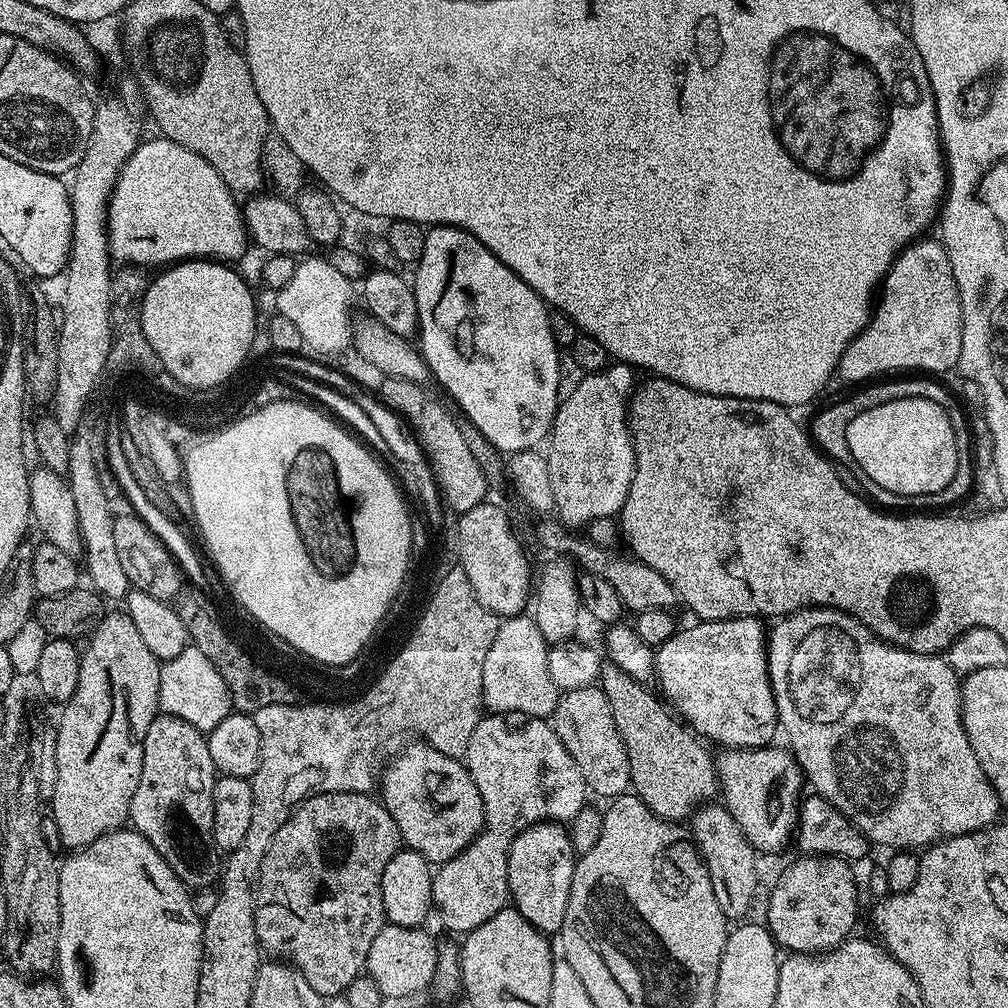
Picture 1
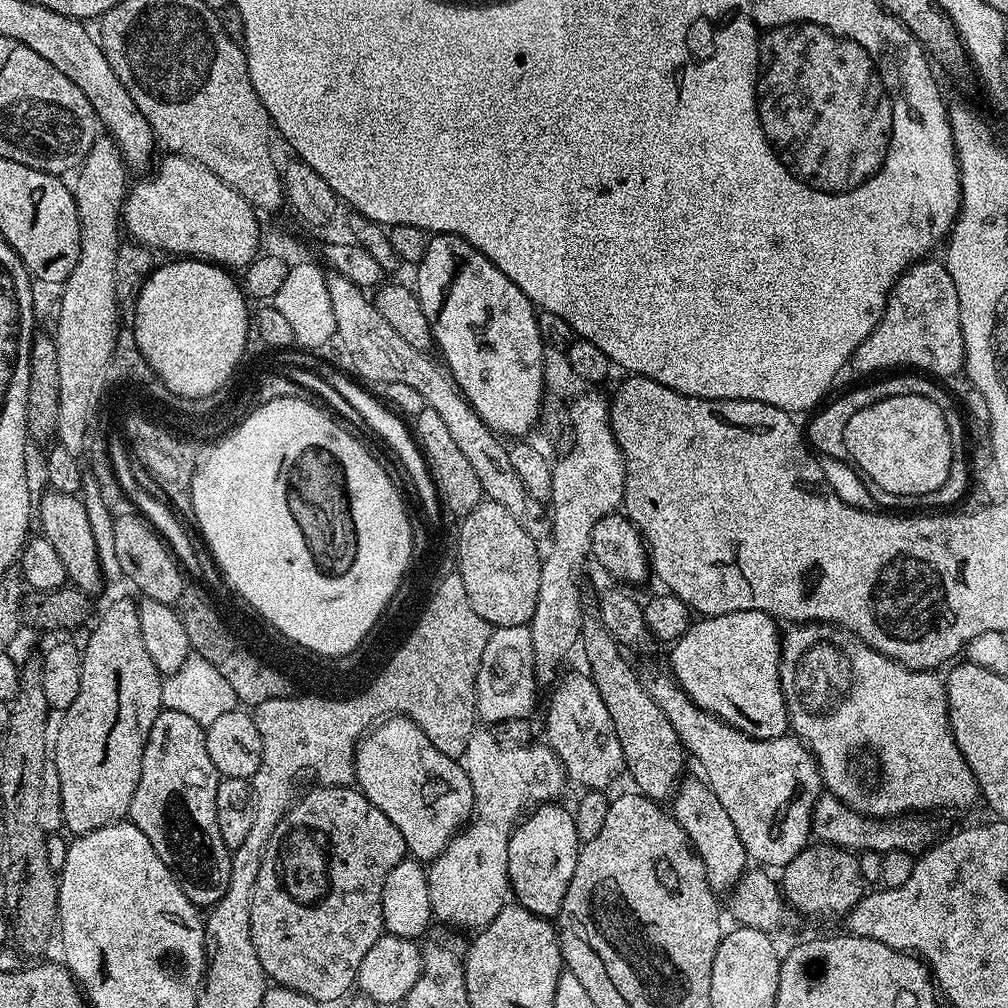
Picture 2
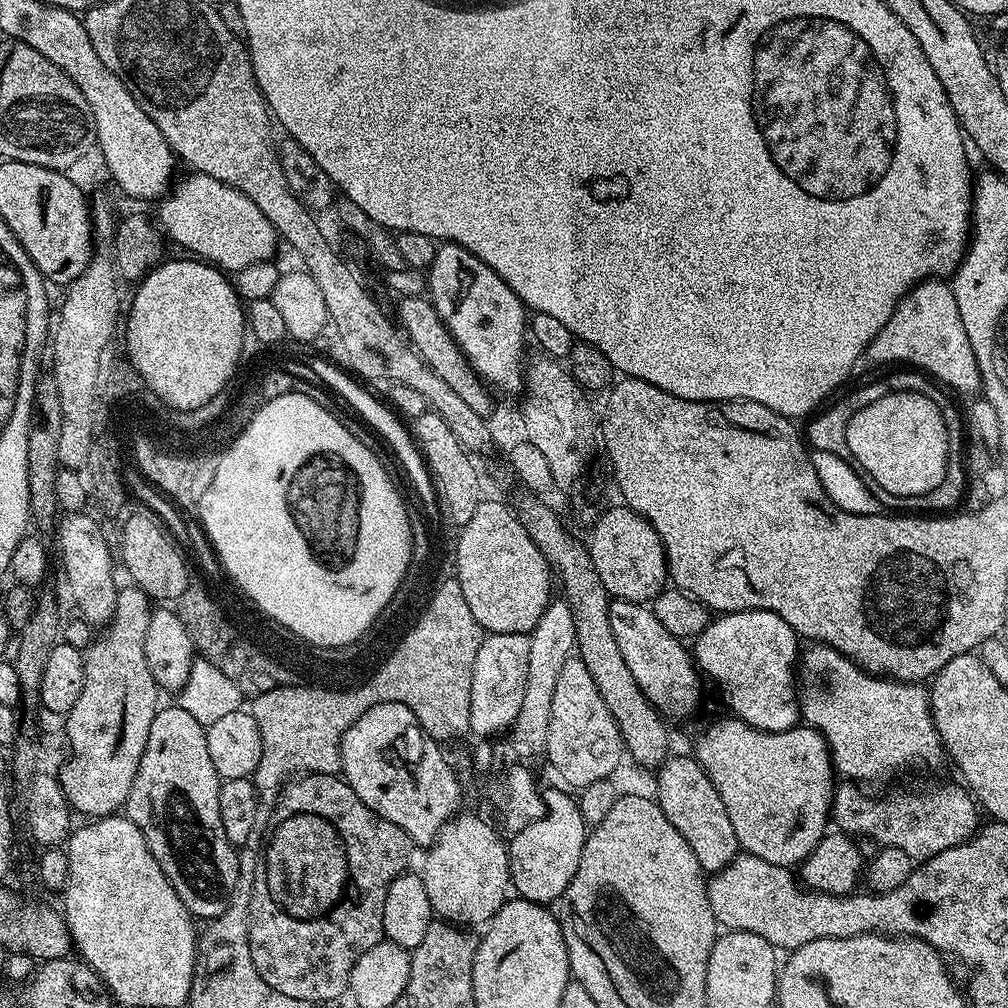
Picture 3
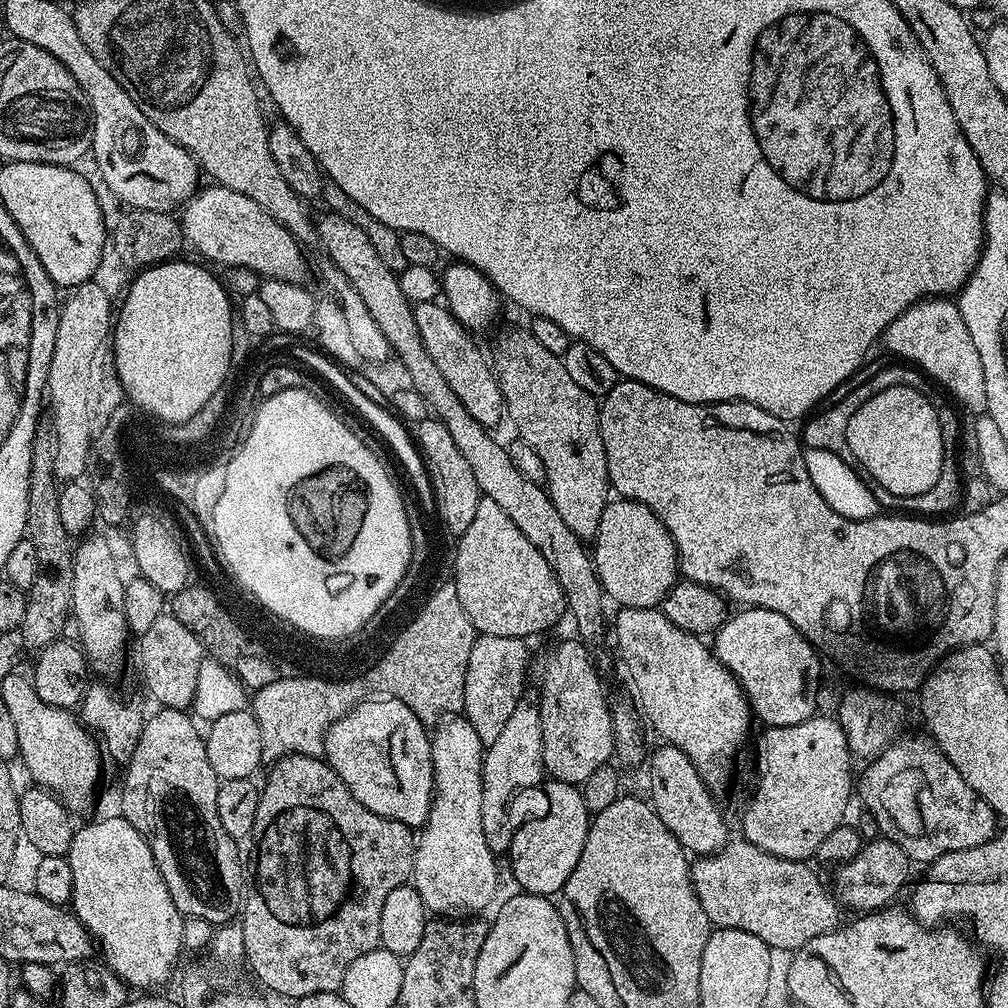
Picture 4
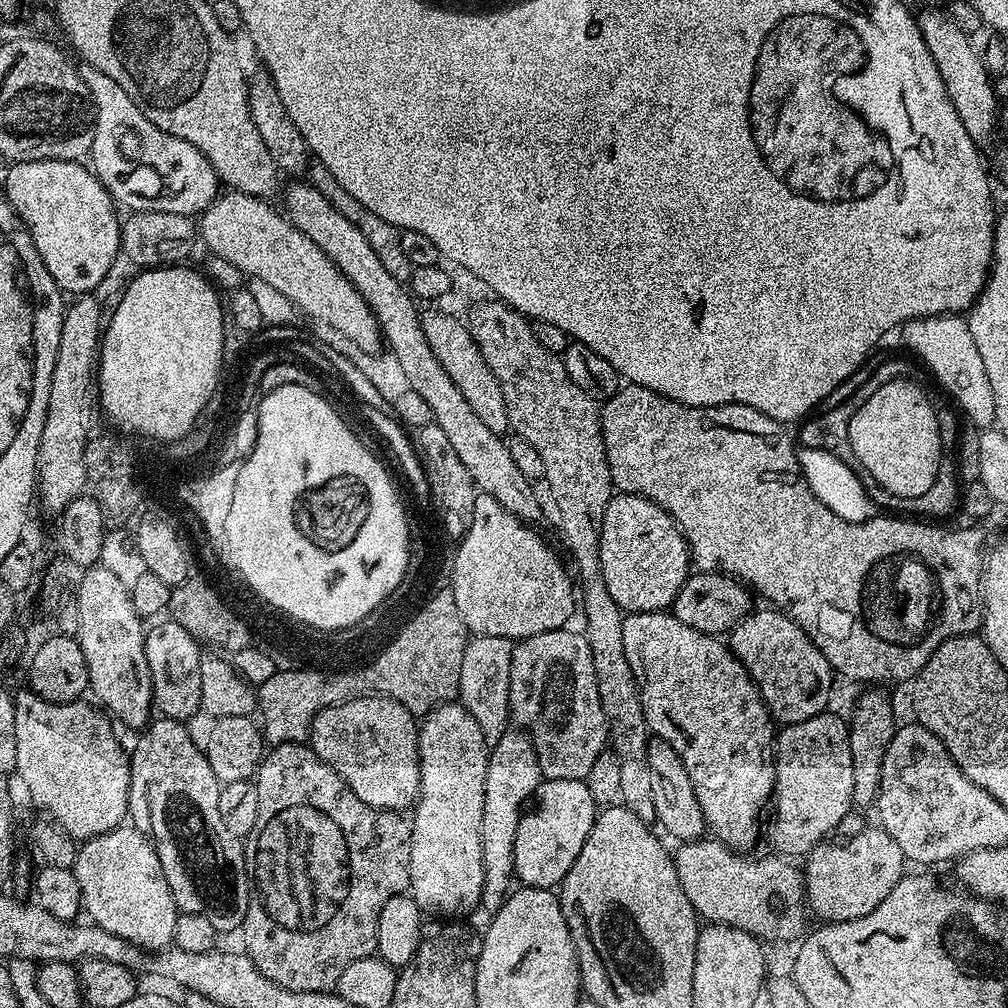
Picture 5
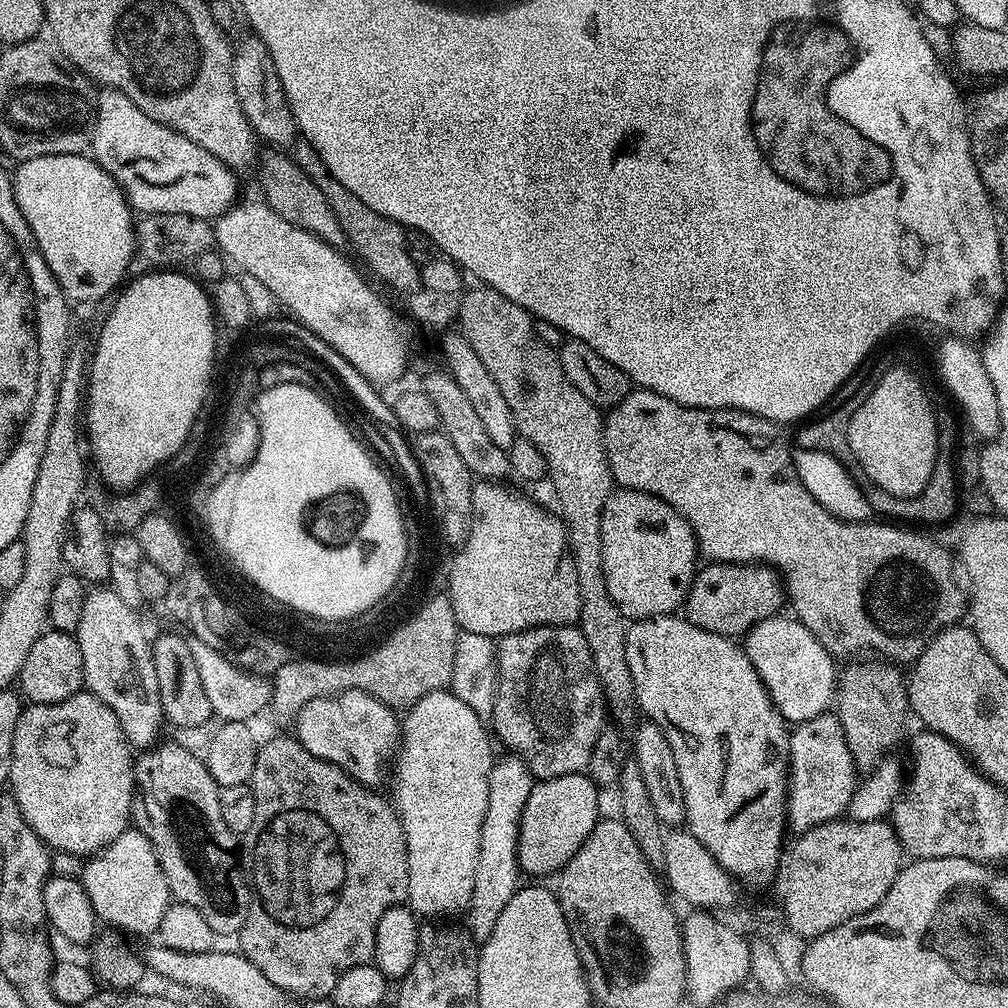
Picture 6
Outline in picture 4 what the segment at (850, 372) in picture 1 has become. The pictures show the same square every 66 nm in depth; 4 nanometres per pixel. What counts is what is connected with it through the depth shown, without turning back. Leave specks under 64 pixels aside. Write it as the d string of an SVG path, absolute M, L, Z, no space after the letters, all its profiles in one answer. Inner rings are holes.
M929 298L912 304L885 330L882 337L896 356L913 360L924 372L929 372L954 399L961 409L969 408L972 414L980 414L988 407L986 402L986 374L982 374L982 358L974 347L974 338L962 322L960 305L952 298Z

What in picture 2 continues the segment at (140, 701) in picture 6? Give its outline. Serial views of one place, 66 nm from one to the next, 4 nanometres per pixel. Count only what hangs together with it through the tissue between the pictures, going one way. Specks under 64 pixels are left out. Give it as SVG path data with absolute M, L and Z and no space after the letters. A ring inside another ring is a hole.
M45 491L45 496L38 500L39 531L48 539L50 546L58 550L62 566L66 566L69 581L87 594L95 594L102 583L98 546L95 545L94 533L87 517L86 506L79 495L71 492Z

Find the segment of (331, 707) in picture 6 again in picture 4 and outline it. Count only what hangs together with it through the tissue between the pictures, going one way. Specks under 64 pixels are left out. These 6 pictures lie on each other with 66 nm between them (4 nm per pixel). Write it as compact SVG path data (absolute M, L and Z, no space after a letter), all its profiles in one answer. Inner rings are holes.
M369 698L363 700L362 703L353 706L347 714L342 718L338 718L328 727L328 732L324 735L324 755L323 759L328 761L328 765L336 771L338 778L342 778L342 782L346 782L346 786L350 790L350 794L354 798L358 798L358 802L362 802L362 806L366 806L366 810L374 810L374 814L382 814L391 820L402 822L413 830L423 828L428 815L432 809L432 797L434 795L434 785L432 783L432 742L430 739L429 729L426 727L423 719L414 710L410 710L410 706L406 706L401 700L395 698Z

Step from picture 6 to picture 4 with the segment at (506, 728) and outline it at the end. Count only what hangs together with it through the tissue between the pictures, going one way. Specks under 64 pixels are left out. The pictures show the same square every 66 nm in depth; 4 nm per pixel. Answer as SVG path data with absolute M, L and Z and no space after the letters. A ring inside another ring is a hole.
M579 639L564 640L553 646L540 672L538 707L544 728L544 771L551 779L577 786L613 759L615 746L610 700L604 697L588 652L589 645Z

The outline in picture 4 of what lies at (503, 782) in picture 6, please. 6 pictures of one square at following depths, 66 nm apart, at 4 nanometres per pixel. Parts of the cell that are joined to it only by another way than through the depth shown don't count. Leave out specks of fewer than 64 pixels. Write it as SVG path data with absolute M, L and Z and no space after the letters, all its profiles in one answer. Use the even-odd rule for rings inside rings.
M522 700L510 714L497 741L487 745L483 760L482 832L486 844L497 856L507 853L512 845L515 828L510 824L507 812L511 798L524 788L541 785L545 776L544 728L539 707L533 701Z

